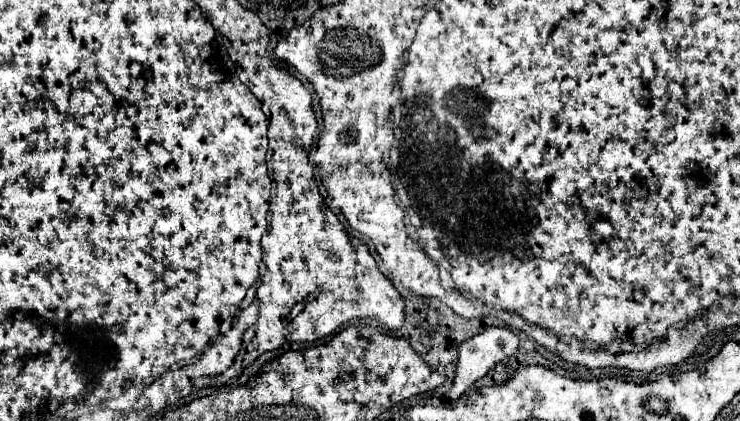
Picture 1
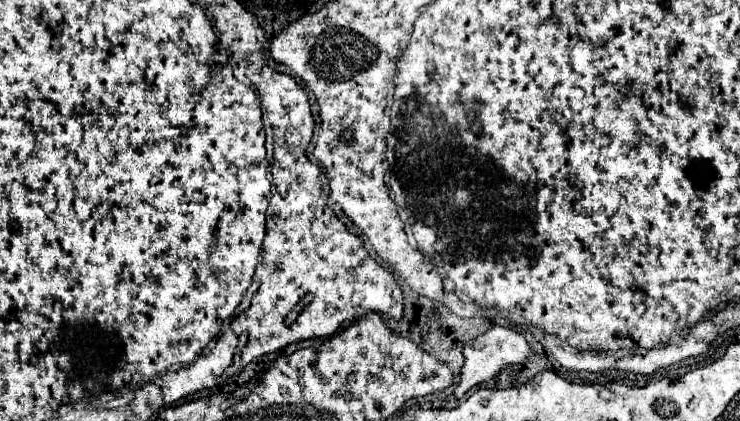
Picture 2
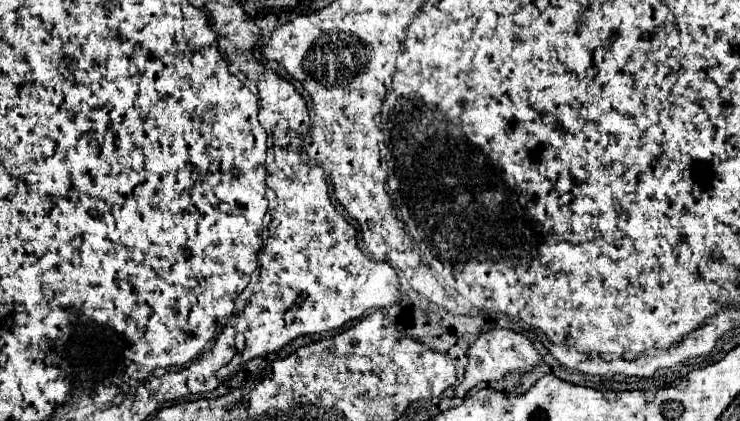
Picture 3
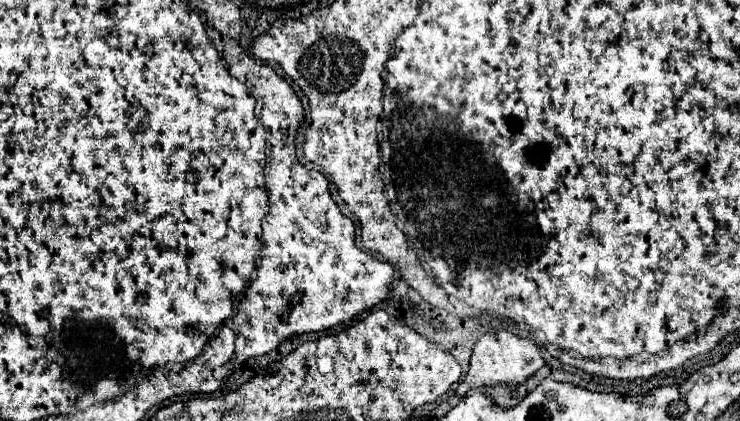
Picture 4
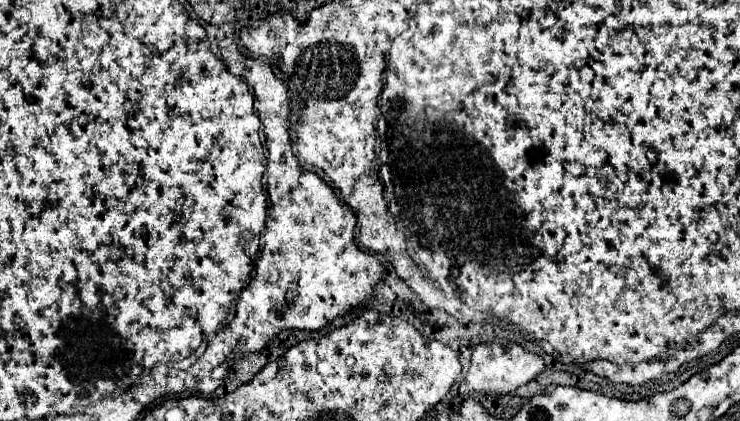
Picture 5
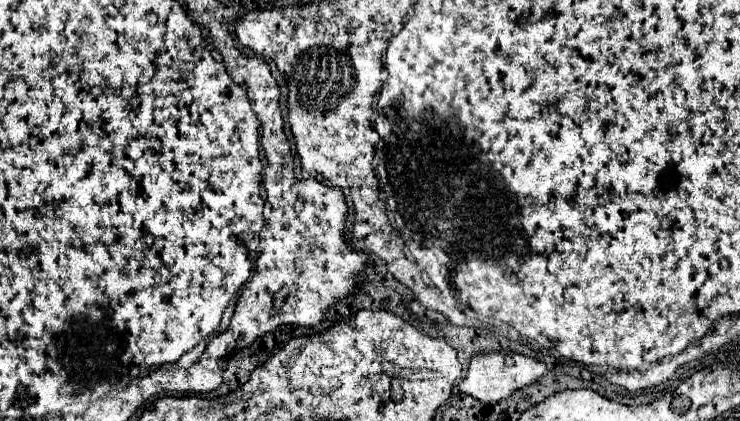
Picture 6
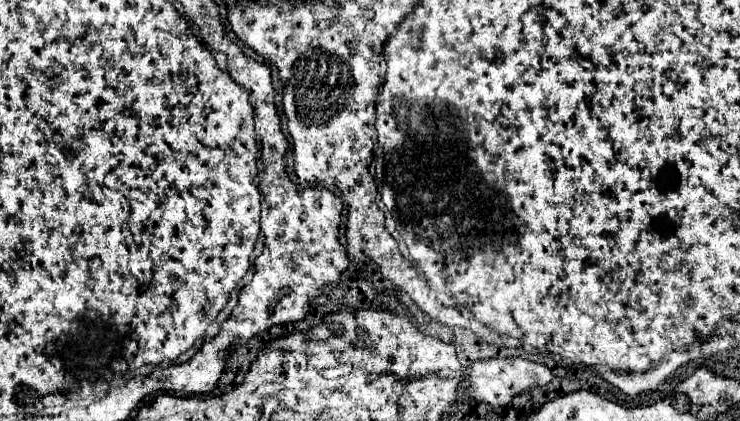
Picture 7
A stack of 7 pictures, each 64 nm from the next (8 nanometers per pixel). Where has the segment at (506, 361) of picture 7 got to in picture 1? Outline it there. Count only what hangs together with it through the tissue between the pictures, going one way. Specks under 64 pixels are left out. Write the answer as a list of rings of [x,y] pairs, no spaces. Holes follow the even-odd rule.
[[[488,326],[482,334],[460,344],[454,386],[448,392],[450,400],[460,398],[476,380],[486,376],[504,358],[516,356],[520,350],[520,336],[508,328]]]

